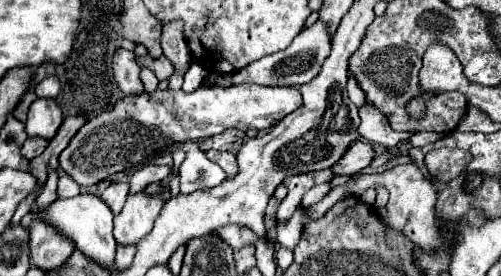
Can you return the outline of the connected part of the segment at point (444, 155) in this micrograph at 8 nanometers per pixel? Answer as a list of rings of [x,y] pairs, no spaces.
[[[442,148],[426,154],[428,172],[442,182],[456,178],[462,170],[466,170],[468,162],[470,156],[466,154],[466,150],[458,150],[458,148]]]

